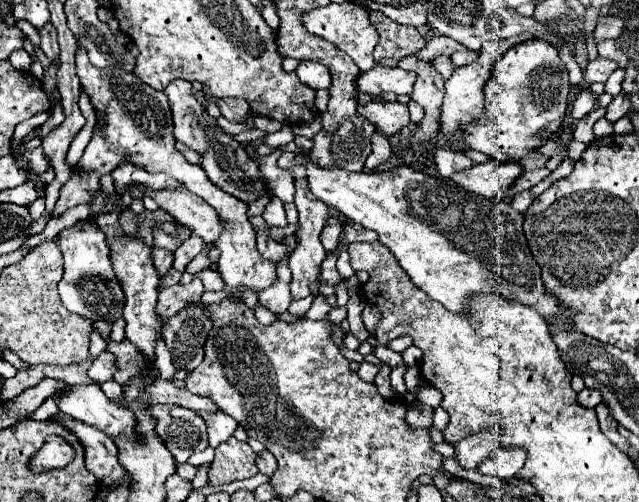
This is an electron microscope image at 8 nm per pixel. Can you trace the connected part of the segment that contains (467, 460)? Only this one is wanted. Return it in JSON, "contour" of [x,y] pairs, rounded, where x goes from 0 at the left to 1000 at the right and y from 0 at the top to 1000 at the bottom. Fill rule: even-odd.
{"contour":[[[759,853],[753,861],[746,861],[743,869],[731,869],[728,876],[712,884],[715,896],[715,920],[725,932],[743,932],[746,924],[753,924],[753,916],[759,916],[759,908],[765,908],[775,892],[781,892],[781,857],[772,853]]]}

